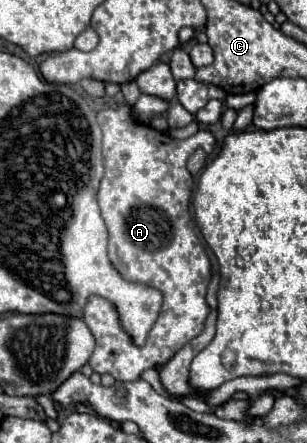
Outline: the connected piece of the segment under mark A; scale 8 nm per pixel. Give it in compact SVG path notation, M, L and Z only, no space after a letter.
M121 105L117 109L103 109L99 111L97 121L103 131L103 165L105 165L105 177L101 179L97 199L99 199L101 215L109 229L109 259L125 279L157 287L163 293L163 305L153 329L149 331L147 343L143 347L135 347L131 339L127 337L127 333L119 327L115 307L101 297L89 297L83 319L97 341L97 347L89 359L89 365L99 375L109 373L117 381L137 381L143 371L167 363L185 343L197 337L203 331L205 319L209 315L209 307L205 303L205 291L211 279L211 263L205 253L205 247L201 245L195 233L195 225L189 213L193 177L187 171L187 157L197 147L205 151L213 151L215 137L209 131L199 131L189 139L177 141L169 137L167 133L155 131L153 127L147 127L135 121L129 105Z

